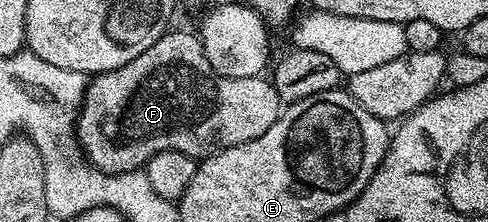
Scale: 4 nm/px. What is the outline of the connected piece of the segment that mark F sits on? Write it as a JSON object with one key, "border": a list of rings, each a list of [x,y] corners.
{"border":[[[168,29],[167,33],[162,34],[159,39],[154,42],[145,52],[141,52],[141,56],[137,56],[133,60],[129,60],[129,64],[125,64],[116,70],[110,70],[104,74],[96,74],[90,79],[87,85],[87,94],[83,97],[83,106],[79,109],[79,121],[77,123],[77,137],[82,153],[85,155],[91,165],[96,166],[98,170],[104,170],[106,174],[127,174],[131,170],[139,170],[146,167],[146,164],[154,154],[172,150],[173,152],[181,152],[185,156],[202,160],[208,158],[210,154],[218,154],[225,148],[233,148],[237,144],[245,144],[249,140],[257,140],[257,136],[261,136],[265,132],[269,132],[269,128],[273,128],[273,124],[278,120],[281,113],[281,103],[279,93],[276,92],[274,85],[270,81],[266,82],[266,77],[256,76],[253,78],[226,78],[214,72],[208,73],[208,78],[202,78],[199,70],[205,72],[211,70],[209,60],[203,51],[203,39],[198,33],[190,34],[187,30]]]}

